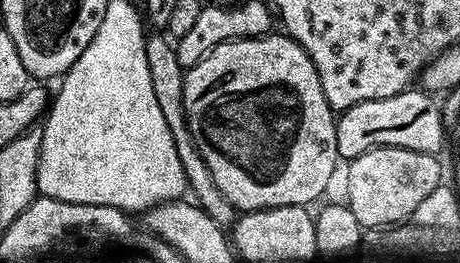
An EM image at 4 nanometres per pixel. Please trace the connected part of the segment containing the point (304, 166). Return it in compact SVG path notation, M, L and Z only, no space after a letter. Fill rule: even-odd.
M271 31L265 37L240 37L237 41L225 41L209 53L205 53L192 68L185 70L185 75L184 107L188 127L192 131L196 147L200 149L200 155L204 155L204 163L208 163L208 171L212 171L212 179L216 179L216 187L220 187L220 191L230 200L235 210L275 209L285 205L309 206L310 201L319 200L323 196L332 167L339 157L336 147L336 113L330 108L328 99L324 99L320 75L316 75L316 67L304 51L304 47L300 47L300 43L296 43L282 31Z

